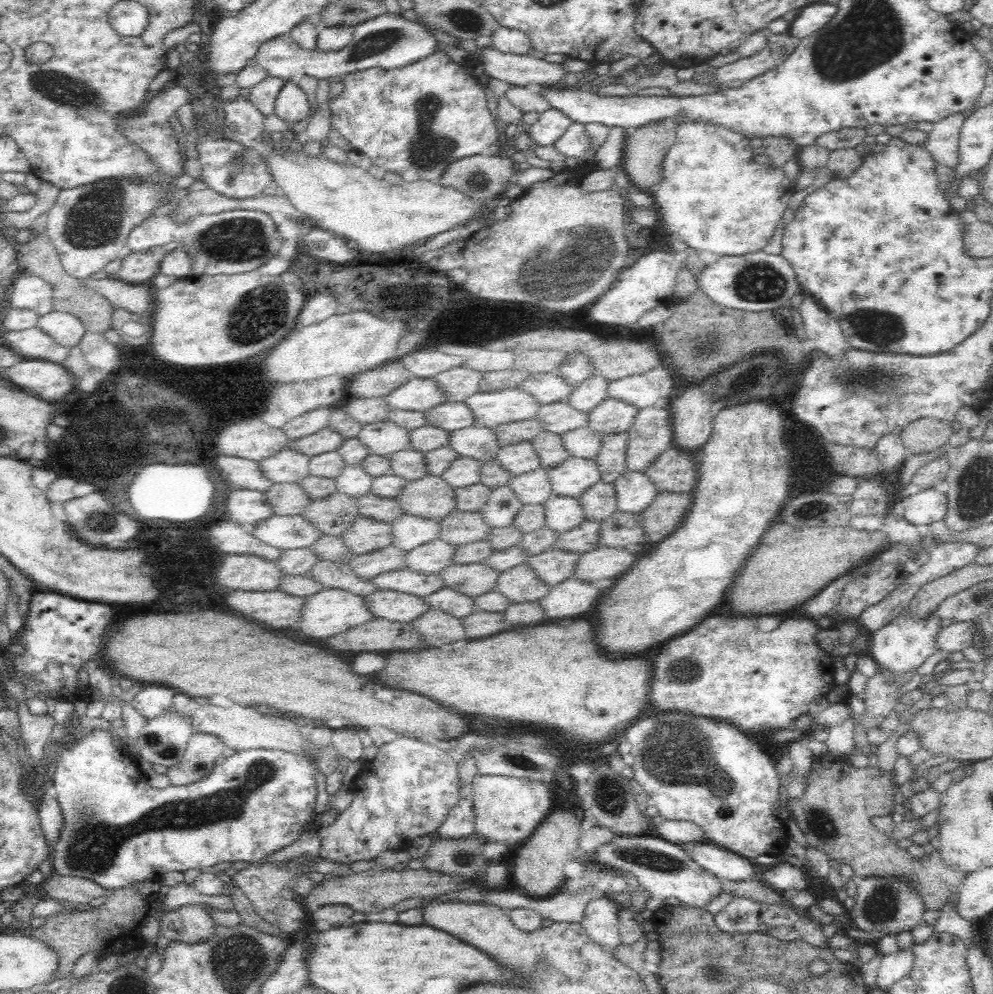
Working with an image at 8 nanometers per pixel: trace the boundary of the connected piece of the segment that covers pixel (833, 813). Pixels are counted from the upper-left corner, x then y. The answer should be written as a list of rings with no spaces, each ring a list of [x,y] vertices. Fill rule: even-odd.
[[[837,759],[830,768],[820,772],[820,767],[816,767],[815,762],[807,780],[804,796],[800,800],[788,800],[786,806],[794,816],[801,834],[809,846],[828,854],[829,858],[837,860],[840,865],[850,866],[855,877],[861,879],[887,878],[888,880],[907,882],[915,887],[915,892],[920,896],[925,912],[942,910],[948,900],[954,894],[958,894],[961,883],[966,879],[965,873],[946,867],[938,850],[928,854],[924,853],[921,857],[916,858],[908,853],[908,849],[902,848],[894,837],[886,835],[876,828],[874,819],[893,814],[898,809],[892,798],[890,773],[882,773],[878,771],[878,767],[858,768]]]

